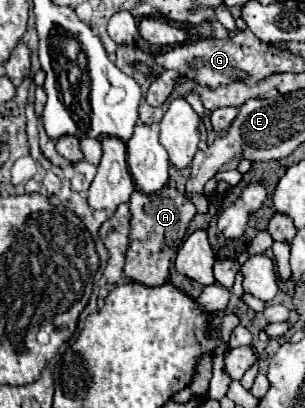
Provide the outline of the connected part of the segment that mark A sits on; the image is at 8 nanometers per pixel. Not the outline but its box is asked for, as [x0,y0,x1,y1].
[124,186,196,286]

